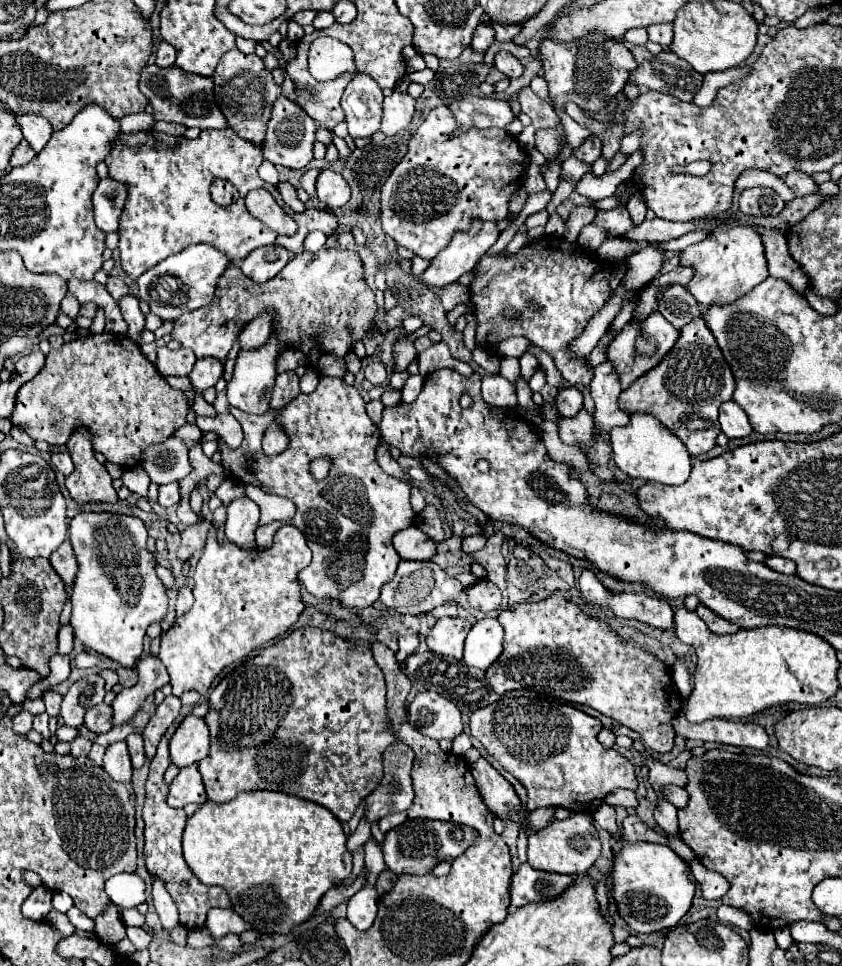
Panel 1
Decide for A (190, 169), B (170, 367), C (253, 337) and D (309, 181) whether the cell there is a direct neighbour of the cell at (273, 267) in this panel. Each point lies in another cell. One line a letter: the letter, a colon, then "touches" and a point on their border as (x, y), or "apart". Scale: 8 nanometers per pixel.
A: touches (264, 246)
B: apart
C: apart
D: apart

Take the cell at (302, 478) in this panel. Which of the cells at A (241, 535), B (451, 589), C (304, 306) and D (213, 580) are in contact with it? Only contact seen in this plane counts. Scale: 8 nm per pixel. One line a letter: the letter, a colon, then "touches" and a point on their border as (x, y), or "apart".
A: touches (254, 537)
B: touches (388, 582)
C: touches (332, 375)
D: touches (306, 543)

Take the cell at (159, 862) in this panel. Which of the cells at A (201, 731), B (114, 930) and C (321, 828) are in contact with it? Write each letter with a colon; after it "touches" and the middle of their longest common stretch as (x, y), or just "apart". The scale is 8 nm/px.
A: touches (168, 751)
B: apart
C: touches (194, 874)

